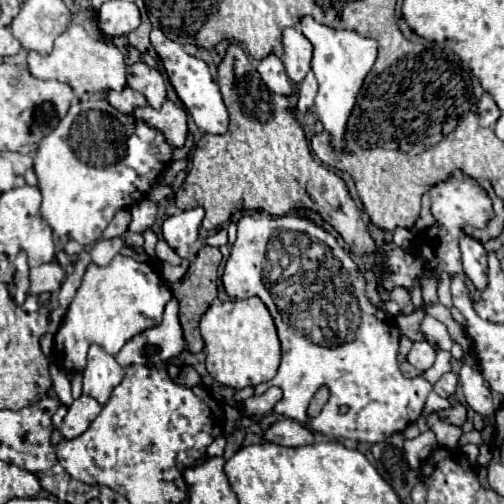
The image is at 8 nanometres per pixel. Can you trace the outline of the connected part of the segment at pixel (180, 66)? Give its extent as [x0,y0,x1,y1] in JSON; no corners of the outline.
[150,29,228,135]

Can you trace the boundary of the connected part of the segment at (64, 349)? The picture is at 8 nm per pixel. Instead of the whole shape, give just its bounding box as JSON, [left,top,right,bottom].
[54,255,170,373]

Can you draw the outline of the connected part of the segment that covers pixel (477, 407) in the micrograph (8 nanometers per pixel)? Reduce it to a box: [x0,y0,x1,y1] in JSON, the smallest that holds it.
[460,363,494,415]

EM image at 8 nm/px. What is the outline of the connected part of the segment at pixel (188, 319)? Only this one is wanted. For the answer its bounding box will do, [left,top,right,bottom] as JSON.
[172,245,222,353]

